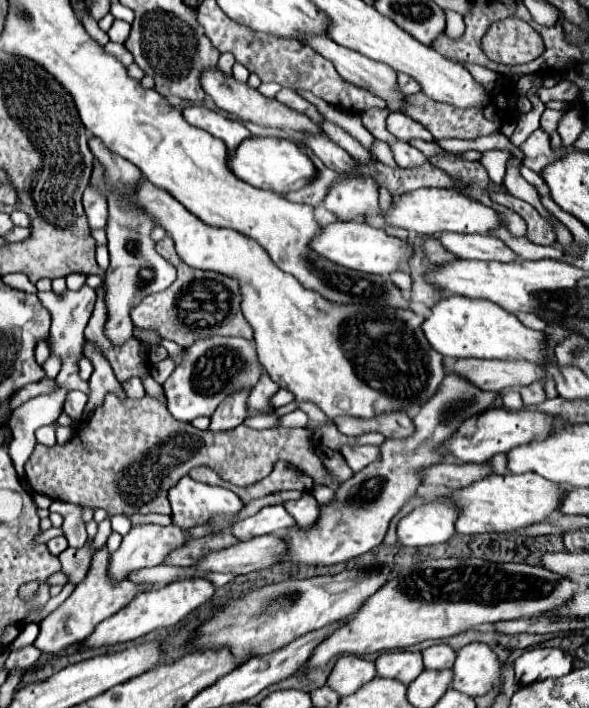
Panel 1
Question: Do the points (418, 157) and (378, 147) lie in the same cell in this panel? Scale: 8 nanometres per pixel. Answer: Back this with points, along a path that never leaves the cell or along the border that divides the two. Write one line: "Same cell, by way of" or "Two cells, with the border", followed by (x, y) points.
Two cells, with the border (388, 143), (390, 145), (391, 153), (393, 154), (394, 160), (396, 161), (397, 167)

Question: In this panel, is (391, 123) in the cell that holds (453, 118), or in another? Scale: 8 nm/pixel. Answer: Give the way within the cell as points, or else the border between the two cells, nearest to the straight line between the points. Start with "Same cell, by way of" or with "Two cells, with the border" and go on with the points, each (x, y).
Two cells, with the border (405, 113), (412, 120), (424, 126), (430, 132), (433, 141)

